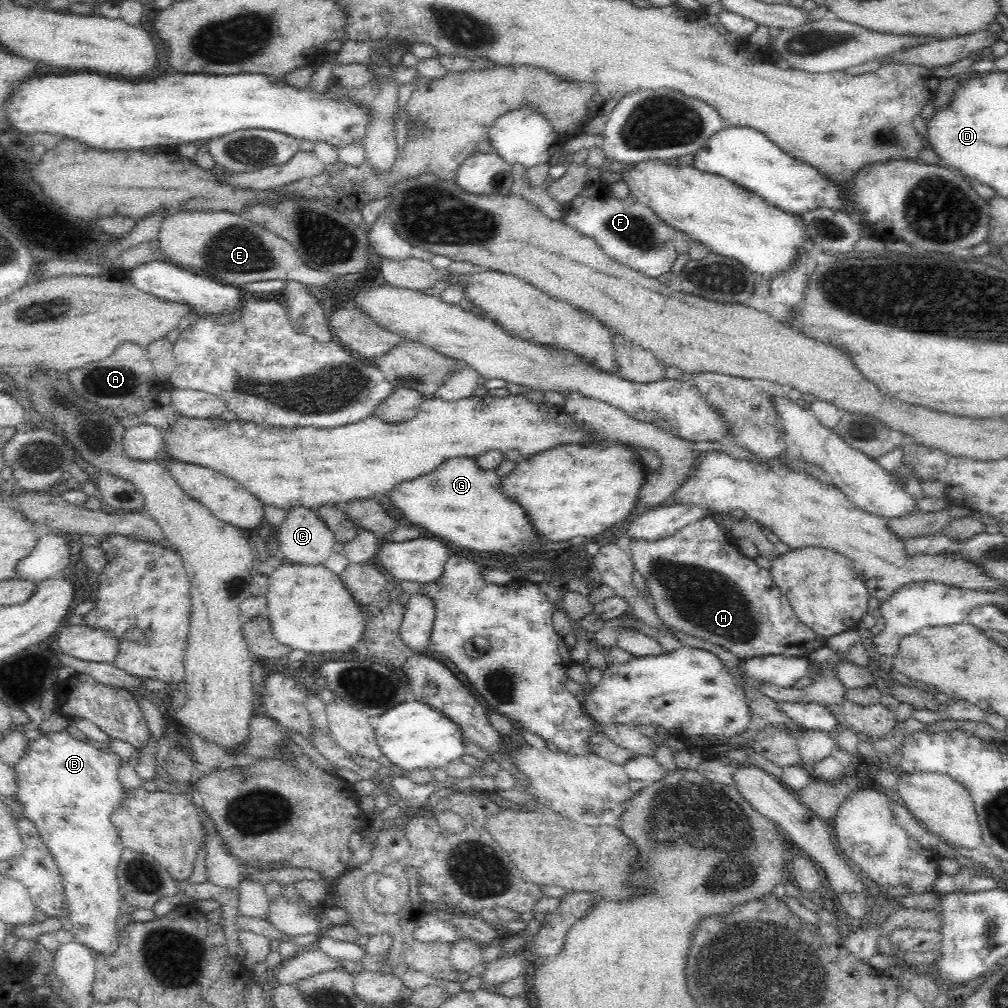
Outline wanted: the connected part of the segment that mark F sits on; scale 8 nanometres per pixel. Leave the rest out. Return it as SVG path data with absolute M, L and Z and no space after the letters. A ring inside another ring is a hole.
M600 179L584 188L563 207L564 214L560 220L564 224L593 238L608 256L628 268L640 271L644 276L657 278L669 272L676 260L673 240L677 230L632 195L624 199L615 197L610 192L610 185Z

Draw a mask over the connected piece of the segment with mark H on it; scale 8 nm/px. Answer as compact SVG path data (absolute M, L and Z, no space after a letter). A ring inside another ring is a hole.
M712 514L688 524L674 536L660 541L630 539L629 546L634 569L641 577L640 584L652 599L660 620L670 628L718 644L743 660L772 654L806 658L816 648L824 646L825 638L816 635L796 617L786 596L774 585L770 572L758 568L754 559L742 555L735 539L723 532Z

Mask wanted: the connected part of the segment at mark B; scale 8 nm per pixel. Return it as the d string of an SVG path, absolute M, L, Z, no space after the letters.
M62 729L61 731L41 734L38 739L28 741L28 746L26 746L22 758L13 766L14 773L16 773L17 786L16 792L14 792L14 798L16 798L16 802L19 804L20 809L22 809L21 818L26 818L34 824L36 831L38 831L38 839L48 847L48 850L52 853L52 857L54 857L58 865L64 892L69 904L69 922L72 924L71 932L73 933L73 940L80 942L80 944L87 946L89 949L91 948L94 953L101 952L111 957L113 957L118 948L117 936L120 931L122 917L121 910L119 909L121 894L119 893L119 884L117 881L117 868L118 864L120 864L124 846L120 835L117 833L117 828L112 823L112 812L121 805L125 794L128 792L128 789L118 779L118 769L121 764L120 757L106 747L93 742L76 739Z

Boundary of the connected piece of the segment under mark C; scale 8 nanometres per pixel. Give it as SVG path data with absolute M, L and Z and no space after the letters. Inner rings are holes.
M296 505L287 511L285 520L277 528L275 553L291 564L301 566L320 566L333 553L334 534L317 514L316 510Z

